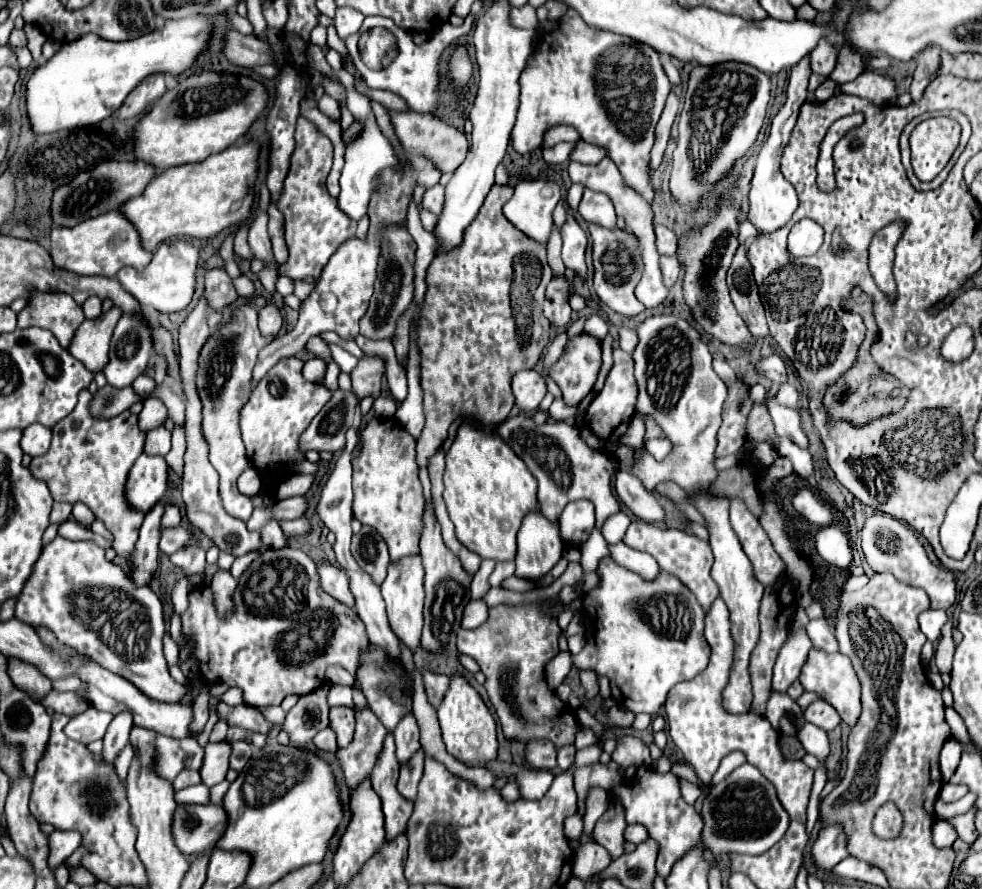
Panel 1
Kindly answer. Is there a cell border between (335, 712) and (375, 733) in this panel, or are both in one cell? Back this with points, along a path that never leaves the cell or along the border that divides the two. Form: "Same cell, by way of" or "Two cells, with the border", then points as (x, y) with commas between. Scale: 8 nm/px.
Two cells, with the border (339, 748), (349, 747), (350, 743), (352, 742), (352, 739), (354, 738), (356, 724), (355, 708)

